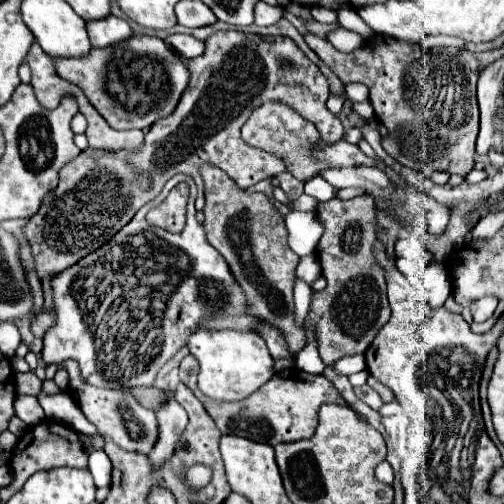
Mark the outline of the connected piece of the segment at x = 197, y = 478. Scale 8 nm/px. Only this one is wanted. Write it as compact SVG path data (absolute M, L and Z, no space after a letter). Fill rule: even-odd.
M196 463L184 469L184 485L192 491L202 489L204 485L208 485L208 475L212 475L212 469L204 463Z

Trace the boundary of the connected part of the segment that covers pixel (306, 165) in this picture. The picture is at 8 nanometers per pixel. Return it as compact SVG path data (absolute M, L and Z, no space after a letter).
M264 103L242 127L242 139L246 145L252 145L256 149L268 151L284 161L286 171L292 173L296 179L306 181L320 173L320 169L328 167L356 167L356 165L376 165L370 157L366 157L358 145L348 143L346 139L340 139L336 143L320 143L318 129L300 117L294 109L282 105L282 103Z

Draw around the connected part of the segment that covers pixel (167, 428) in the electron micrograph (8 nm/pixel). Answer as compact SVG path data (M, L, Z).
M174 393L166 395L164 403L154 409L154 415L158 421L158 439L148 457L154 465L162 465L174 453L176 437L180 437L180 433L186 429L188 417L184 407L174 399Z

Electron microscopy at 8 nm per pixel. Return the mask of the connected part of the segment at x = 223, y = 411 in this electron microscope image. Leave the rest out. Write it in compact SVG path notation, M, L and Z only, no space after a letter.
M186 355L180 363L180 381L188 385L194 395L200 399L208 415L214 419L216 427L222 433L232 433L240 435L258 443L268 443L268 445L278 445L286 441L296 441L296 439L308 439L316 431L316 409L324 403L342 403L348 405L338 389L324 377L324 375L308 375L300 373L300 369L284 369L278 371L268 383L264 383L258 391L254 391L250 397L238 403L222 403L206 397L198 385L198 361L192 355Z

